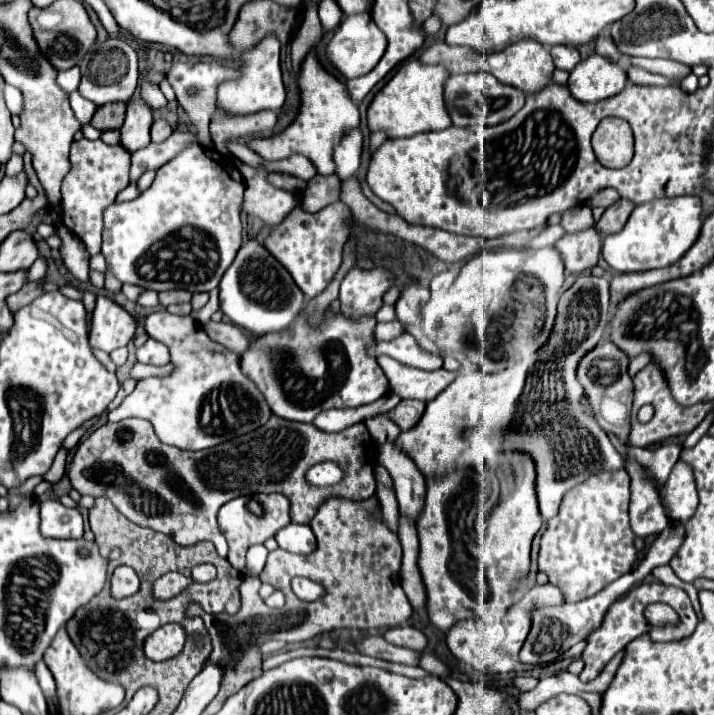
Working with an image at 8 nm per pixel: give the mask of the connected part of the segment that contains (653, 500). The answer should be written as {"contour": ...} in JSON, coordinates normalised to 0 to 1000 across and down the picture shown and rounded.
{"contour":[[[878,643],[875,655],[884,666],[884,741],[889,750],[912,750],[923,747],[937,736],[937,727],[923,705],[923,691],[917,677],[901,663],[901,655],[889,643]]]}

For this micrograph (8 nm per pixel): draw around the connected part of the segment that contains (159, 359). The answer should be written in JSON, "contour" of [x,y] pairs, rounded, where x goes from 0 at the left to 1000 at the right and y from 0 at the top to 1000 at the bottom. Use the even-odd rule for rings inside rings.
{"contour":[[[211,473],[197,487],[192,487],[189,498],[192,498],[192,506],[200,506],[200,509],[214,509],[214,512],[237,509],[237,490],[231,487],[231,481]]]}

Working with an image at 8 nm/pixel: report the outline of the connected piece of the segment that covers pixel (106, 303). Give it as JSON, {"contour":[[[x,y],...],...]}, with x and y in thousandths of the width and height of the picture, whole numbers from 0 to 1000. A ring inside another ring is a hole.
{"contour":[[[139,414],[127,445],[125,484],[127,490],[144,490],[153,495],[155,490],[178,484],[189,470],[189,459],[192,450],[183,439],[158,420]]]}

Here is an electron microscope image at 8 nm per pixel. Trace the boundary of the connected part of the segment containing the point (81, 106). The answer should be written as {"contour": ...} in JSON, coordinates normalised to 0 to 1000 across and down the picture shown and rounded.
{"contour":[[[111,126],[99,129],[99,151],[102,151],[108,168],[113,168],[113,173],[122,173],[130,165],[133,154],[136,154],[136,148],[127,140],[116,137]]]}

